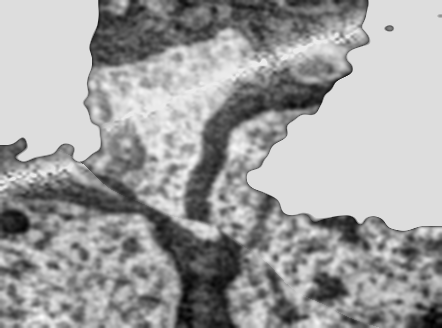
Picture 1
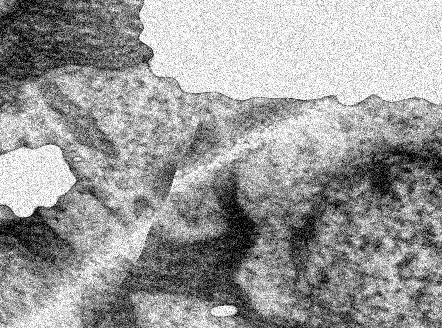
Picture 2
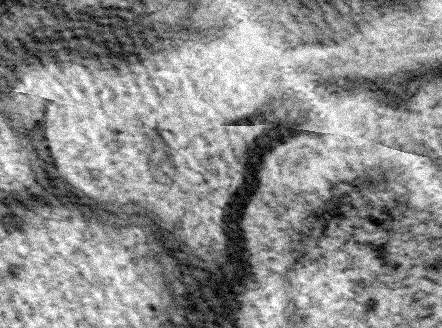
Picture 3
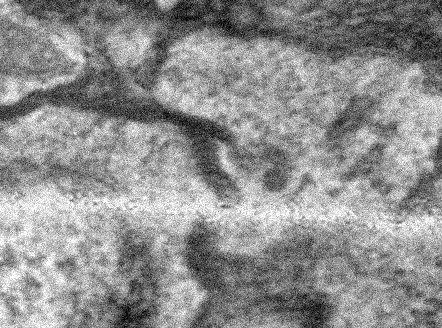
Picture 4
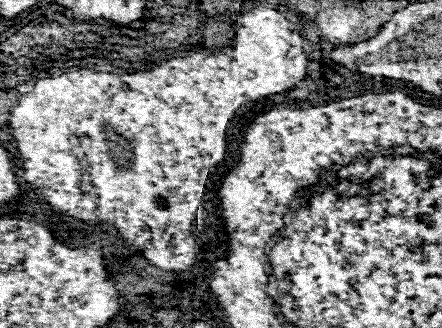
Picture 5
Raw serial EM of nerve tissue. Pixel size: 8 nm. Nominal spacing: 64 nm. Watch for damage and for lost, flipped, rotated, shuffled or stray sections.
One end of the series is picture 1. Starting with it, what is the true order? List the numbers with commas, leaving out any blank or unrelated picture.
1, 3, 5, 4, 2

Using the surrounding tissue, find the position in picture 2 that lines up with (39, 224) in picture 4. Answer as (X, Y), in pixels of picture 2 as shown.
(397, 209)

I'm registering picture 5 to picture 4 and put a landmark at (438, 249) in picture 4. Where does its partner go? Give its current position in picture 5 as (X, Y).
(1, 261)

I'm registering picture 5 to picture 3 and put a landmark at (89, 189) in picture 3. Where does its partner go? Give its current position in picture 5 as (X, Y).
(57, 196)

